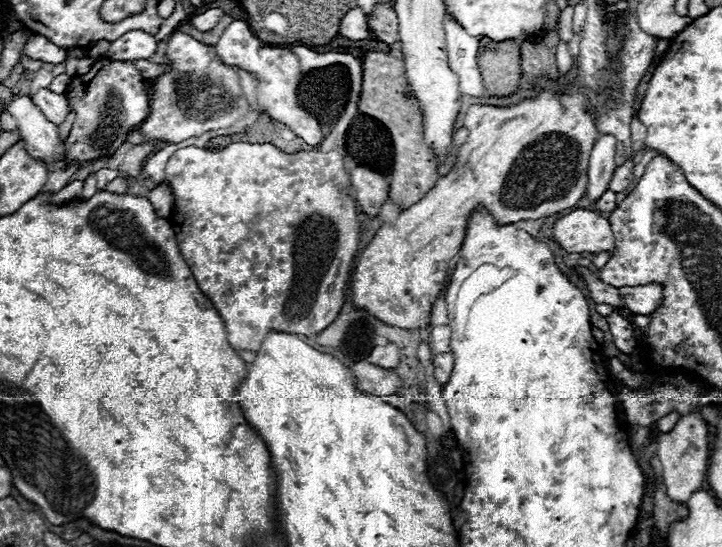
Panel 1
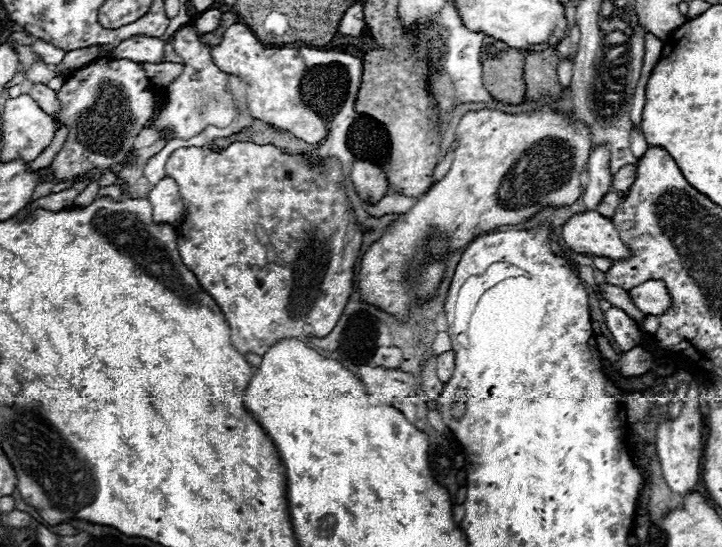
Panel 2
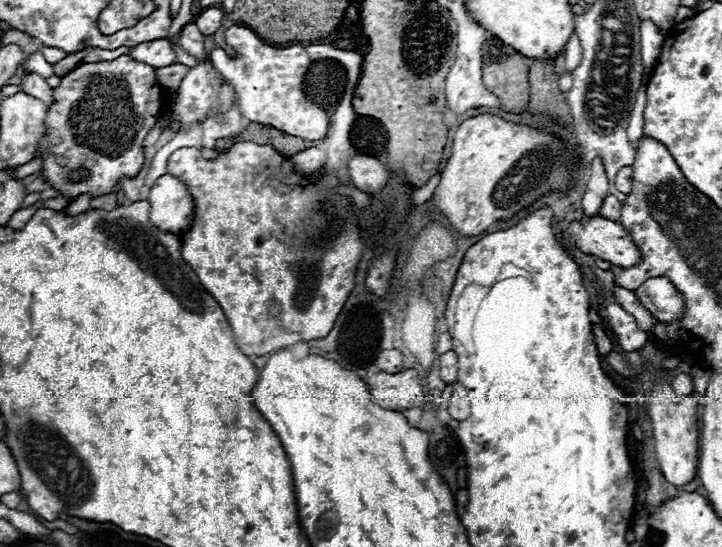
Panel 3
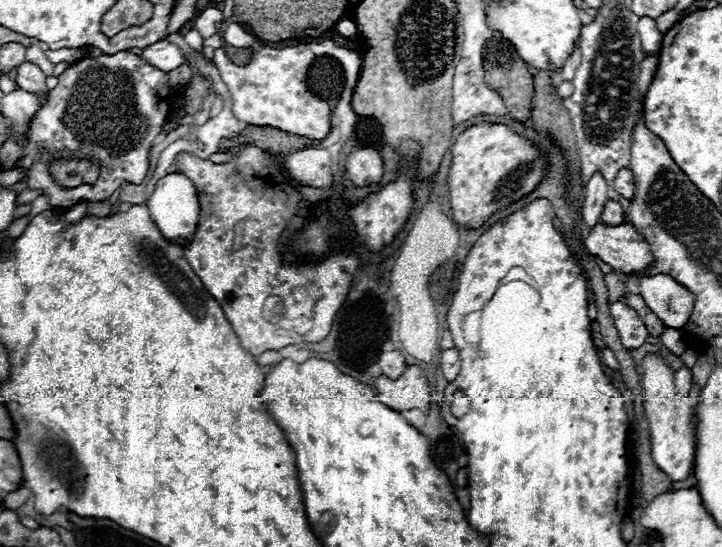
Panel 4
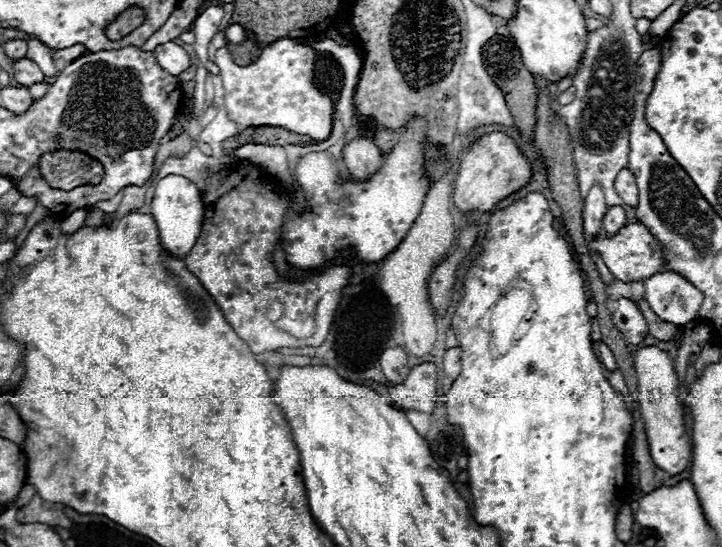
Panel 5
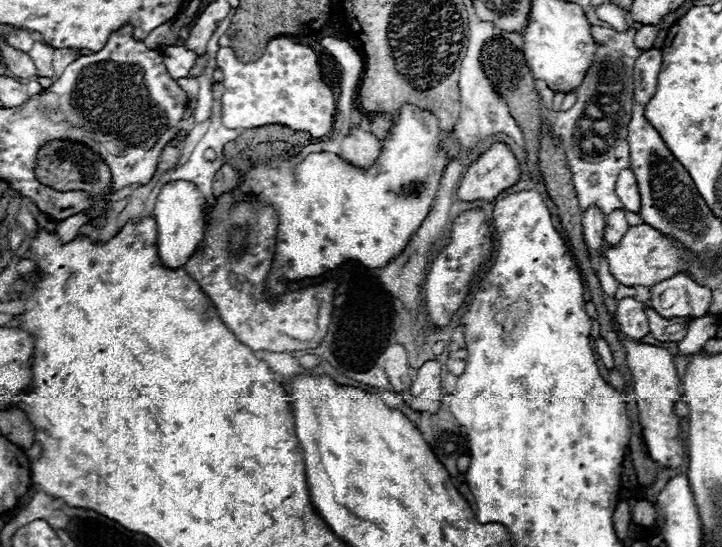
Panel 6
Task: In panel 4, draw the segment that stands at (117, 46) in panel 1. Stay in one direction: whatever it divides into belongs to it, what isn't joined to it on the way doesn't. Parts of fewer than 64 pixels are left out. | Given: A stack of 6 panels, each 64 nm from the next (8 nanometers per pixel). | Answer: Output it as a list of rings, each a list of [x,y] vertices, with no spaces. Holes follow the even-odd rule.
[[[158,40],[150,46],[146,46],[140,54],[140,58],[144,58],[146,62],[150,62],[152,66],[168,72],[168,70],[174,70],[178,68],[180,64],[184,64],[184,58],[182,58],[182,50],[168,42],[168,40]]]

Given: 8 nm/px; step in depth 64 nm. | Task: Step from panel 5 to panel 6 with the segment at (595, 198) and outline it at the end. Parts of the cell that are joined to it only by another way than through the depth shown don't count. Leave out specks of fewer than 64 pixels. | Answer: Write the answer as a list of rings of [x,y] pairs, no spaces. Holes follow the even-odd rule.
[[[590,206],[588,210],[584,210],[584,218],[582,218],[582,226],[584,226],[584,240],[586,246],[592,254],[600,252],[602,244],[604,244],[604,214],[598,206]]]

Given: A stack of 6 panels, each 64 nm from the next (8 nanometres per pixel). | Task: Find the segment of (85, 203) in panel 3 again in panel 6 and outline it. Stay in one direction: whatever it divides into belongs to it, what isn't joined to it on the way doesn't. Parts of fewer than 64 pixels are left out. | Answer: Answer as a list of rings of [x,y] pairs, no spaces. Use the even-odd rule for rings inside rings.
[[[78,212],[78,214],[62,220],[62,222],[56,226],[56,232],[58,232],[58,236],[60,236],[62,242],[70,242],[70,240],[80,232],[82,224],[86,224],[86,222],[88,222],[88,216],[86,216],[84,212]]]

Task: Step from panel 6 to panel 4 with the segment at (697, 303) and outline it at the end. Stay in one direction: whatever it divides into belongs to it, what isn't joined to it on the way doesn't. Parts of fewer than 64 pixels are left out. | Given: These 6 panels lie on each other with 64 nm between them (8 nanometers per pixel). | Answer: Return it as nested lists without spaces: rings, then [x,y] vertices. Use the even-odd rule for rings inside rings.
[[[668,274],[642,278],[640,296],[668,328],[682,328],[694,306],[694,296]]]

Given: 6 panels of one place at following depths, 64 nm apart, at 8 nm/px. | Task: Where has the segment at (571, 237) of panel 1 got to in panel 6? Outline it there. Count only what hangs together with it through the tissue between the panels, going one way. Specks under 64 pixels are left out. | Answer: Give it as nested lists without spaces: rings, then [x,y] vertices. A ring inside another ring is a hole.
[[[648,224],[630,226],[626,230],[626,234],[622,236],[622,240],[616,246],[602,248],[602,254],[606,256],[608,266],[610,266],[610,272],[614,274],[614,278],[620,284],[626,284],[626,286],[636,286],[636,284],[652,286],[654,282],[666,280],[672,274],[686,272],[684,254],[680,252],[680,248],[676,244],[672,244],[670,238],[662,236],[658,230],[654,230]]]

